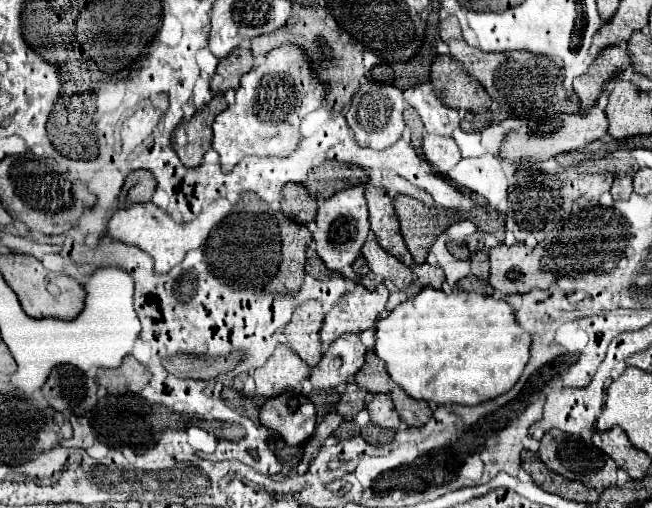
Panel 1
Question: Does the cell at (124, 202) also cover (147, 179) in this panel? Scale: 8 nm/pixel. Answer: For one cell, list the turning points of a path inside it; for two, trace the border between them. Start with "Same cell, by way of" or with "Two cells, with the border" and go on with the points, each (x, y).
Same cell, by way of (139, 189)

